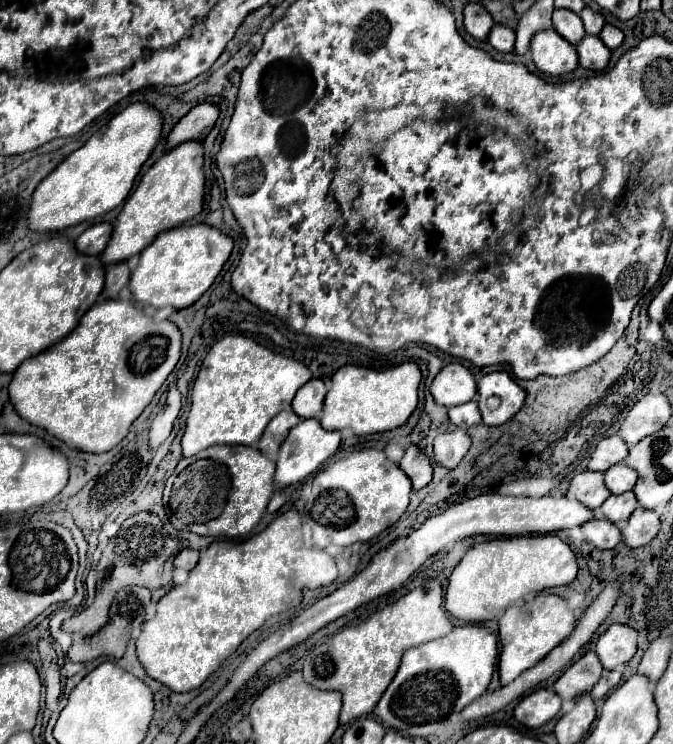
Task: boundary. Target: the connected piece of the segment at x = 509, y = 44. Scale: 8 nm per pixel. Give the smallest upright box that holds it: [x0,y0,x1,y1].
[488,25,516,53]

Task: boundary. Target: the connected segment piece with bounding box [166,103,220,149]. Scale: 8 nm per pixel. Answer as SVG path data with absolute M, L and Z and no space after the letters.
M202 103L202 105L196 105L194 109L190 109L188 115L184 115L174 131L170 133L168 137L168 149L184 143L184 141L204 141L206 135L212 131L216 119L218 119L220 111L216 105L212 103Z

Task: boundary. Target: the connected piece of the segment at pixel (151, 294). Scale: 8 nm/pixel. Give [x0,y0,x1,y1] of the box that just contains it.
[130,223,232,309]

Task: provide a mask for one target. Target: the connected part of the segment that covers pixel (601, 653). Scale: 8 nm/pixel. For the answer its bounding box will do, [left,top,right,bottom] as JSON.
[596,625,638,669]

